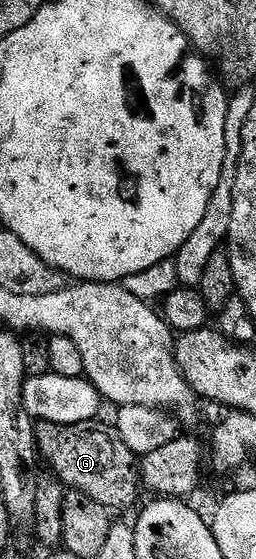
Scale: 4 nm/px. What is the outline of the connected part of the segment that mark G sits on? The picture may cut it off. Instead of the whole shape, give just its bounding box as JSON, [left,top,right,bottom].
[36,422,143,509]

